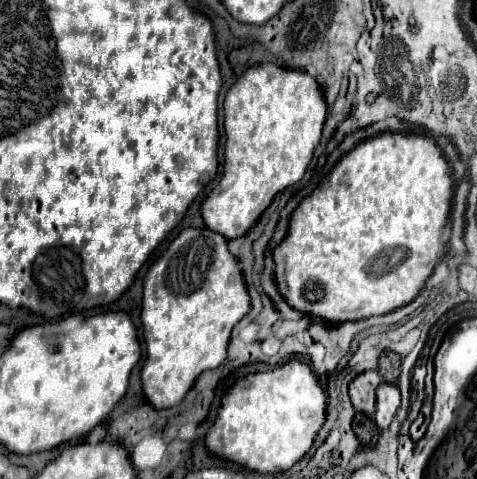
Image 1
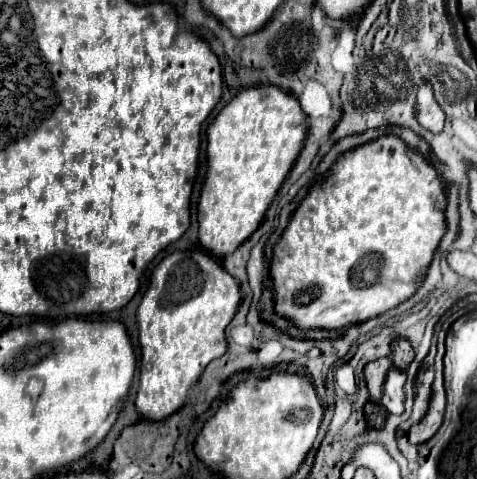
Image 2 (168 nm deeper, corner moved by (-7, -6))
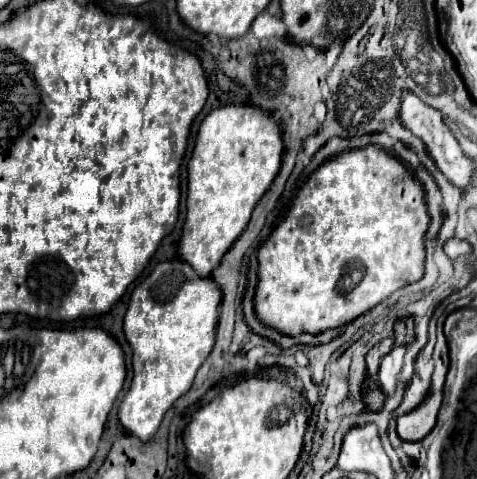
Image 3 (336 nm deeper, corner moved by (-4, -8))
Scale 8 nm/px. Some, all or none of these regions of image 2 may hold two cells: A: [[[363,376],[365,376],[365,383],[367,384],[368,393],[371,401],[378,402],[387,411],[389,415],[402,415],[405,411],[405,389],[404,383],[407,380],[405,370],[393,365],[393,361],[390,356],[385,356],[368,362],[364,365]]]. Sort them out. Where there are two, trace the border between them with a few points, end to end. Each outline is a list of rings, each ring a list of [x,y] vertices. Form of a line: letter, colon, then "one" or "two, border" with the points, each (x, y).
A: two, border (392, 364), (387, 369), (379, 402)

